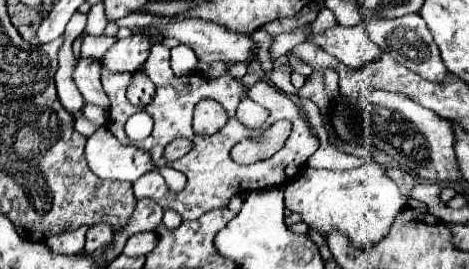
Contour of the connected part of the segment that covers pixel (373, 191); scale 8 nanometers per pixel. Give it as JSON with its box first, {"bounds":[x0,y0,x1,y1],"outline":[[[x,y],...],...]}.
{"bounds":[284,163,408,251],"outline":[[[368,163],[348,171],[304,167],[286,185],[284,203],[290,211],[300,213],[308,227],[316,227],[322,235],[338,229],[346,233],[354,245],[368,251],[386,235],[398,211],[408,205],[408,199],[400,195],[398,185],[386,175],[384,165]]]}

